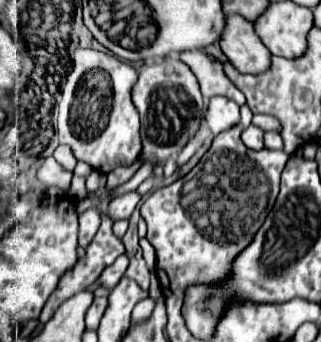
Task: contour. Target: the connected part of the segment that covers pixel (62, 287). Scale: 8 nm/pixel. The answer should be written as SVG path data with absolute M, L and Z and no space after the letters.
M100 203L96 209L102 211L102 225L96 233L96 237L92 239L92 243L86 249L86 257L78 259L76 267L72 271L68 271L56 291L50 295L44 311L40 313L40 321L46 323L56 309L60 307L60 303L64 303L64 299L76 295L78 291L84 291L88 285L92 285L98 275L102 273L104 267L108 267L110 263L114 263L122 253L124 253L124 245L118 237L114 237L112 233L112 221L106 217L106 205L108 203Z

